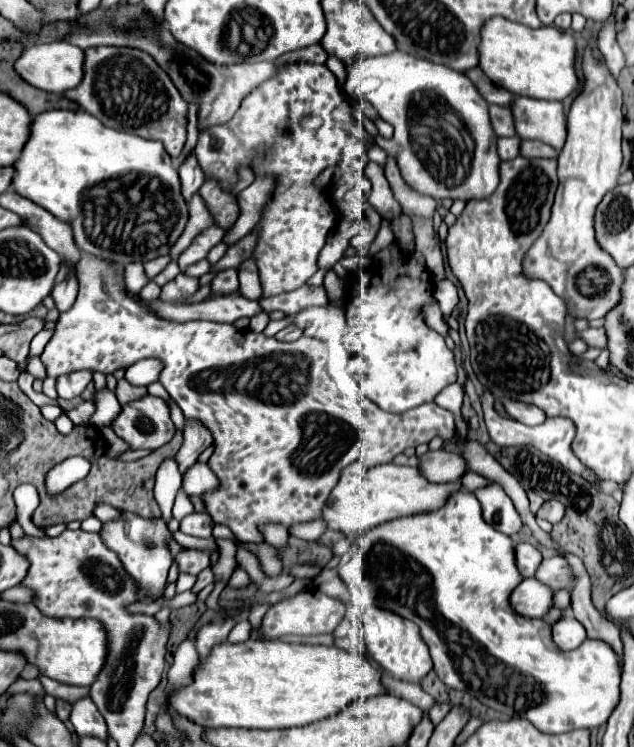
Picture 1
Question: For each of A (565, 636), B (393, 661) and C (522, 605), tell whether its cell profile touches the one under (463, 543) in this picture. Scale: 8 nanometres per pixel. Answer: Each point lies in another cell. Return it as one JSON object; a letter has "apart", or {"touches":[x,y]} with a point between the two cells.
{"A":{"touches":[561,648]},"B":{"touches":[419,630]},"C":{"touches":[516,610]}}

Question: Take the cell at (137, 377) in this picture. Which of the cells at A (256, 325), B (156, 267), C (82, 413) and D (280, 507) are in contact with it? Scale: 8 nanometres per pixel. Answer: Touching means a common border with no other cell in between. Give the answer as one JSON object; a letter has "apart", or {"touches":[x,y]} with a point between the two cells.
{"A":"apart","B":"apart","C":"apart","D":{"touches":[149,358]}}

